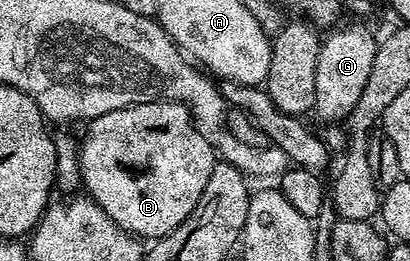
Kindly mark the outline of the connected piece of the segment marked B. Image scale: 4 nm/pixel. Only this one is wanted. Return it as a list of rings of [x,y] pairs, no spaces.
[[[173,100],[146,102],[145,104],[135,104],[122,110],[110,110],[110,114],[102,114],[98,118],[91,120],[87,128],[88,133],[85,134],[84,141],[79,141],[78,144],[80,182],[83,191],[86,190],[92,195],[91,203],[95,207],[102,209],[123,232],[127,232],[130,236],[143,238],[148,242],[159,240],[160,237],[170,234],[178,226],[182,226],[182,222],[186,222],[186,218],[196,209],[198,202],[204,197],[206,182],[210,182],[210,174],[214,170],[216,163],[218,163],[216,151],[212,149],[210,142],[206,142],[206,138],[202,138],[197,122],[194,119],[193,109],[186,104],[179,104]]]

